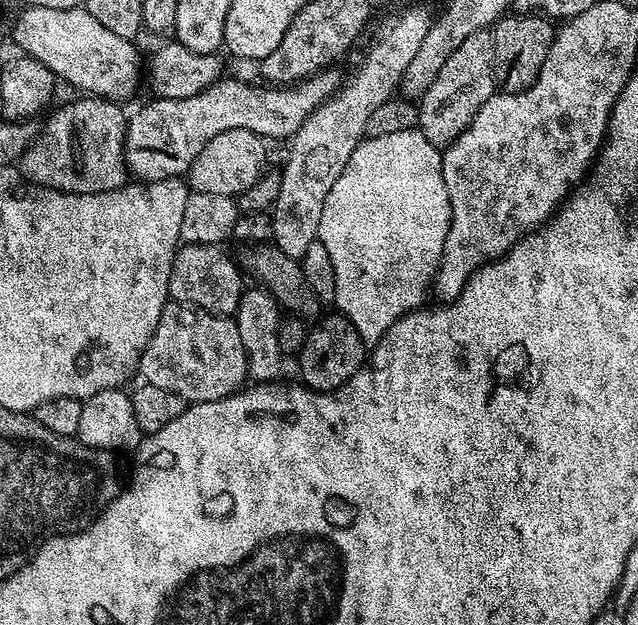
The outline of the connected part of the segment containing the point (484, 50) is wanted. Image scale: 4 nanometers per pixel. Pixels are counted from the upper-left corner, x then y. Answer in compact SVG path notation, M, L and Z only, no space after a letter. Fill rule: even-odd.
M490 30L478 31L465 37L465 41L461 41L461 45L457 45L457 49L449 53L449 61L441 65L437 81L433 81L422 99L418 100L418 130L422 131L424 138L436 149L446 148L459 136L455 131L455 91L459 91L459 87L467 87L471 79L479 79L483 71L493 71L493 35Z

